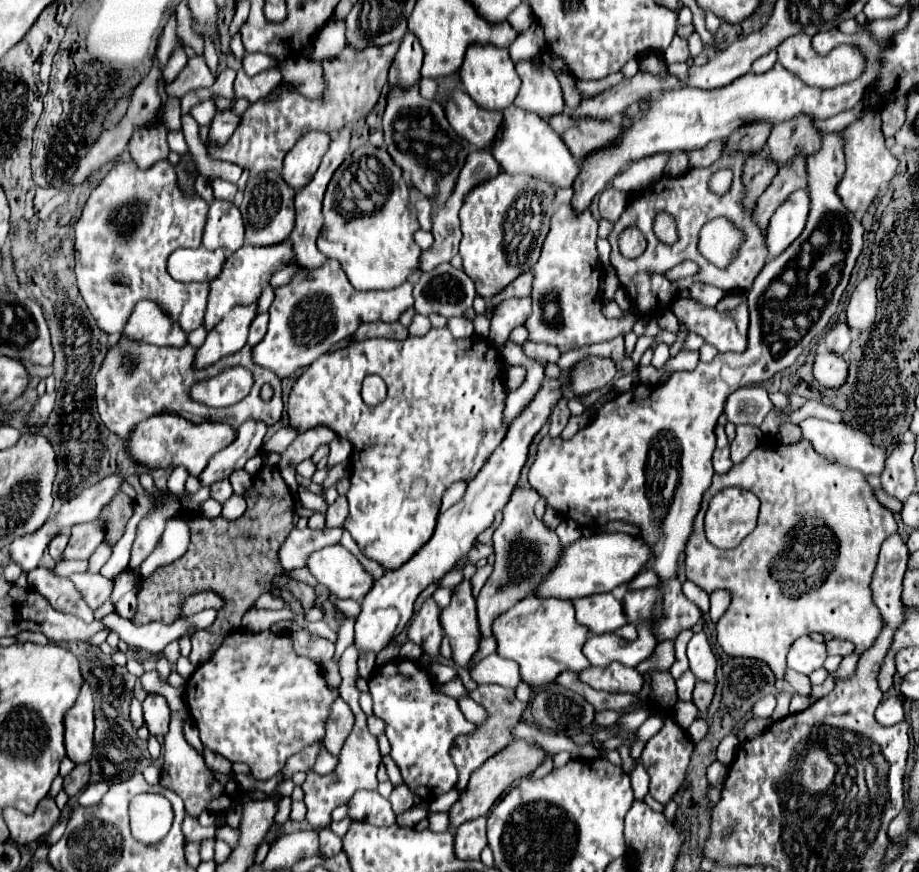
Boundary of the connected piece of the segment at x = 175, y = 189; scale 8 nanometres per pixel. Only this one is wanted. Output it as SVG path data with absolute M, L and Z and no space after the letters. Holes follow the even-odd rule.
M168 159L156 161L146 171L138 169L134 161L120 161L106 173L88 197L82 217L76 223L78 287L102 331L108 335L122 333L134 305L142 299L158 301L186 331L202 325L208 283L174 281L166 271L166 259L180 247L200 247L206 205L204 199L190 199L180 191ZM134 211L140 213L138 219L134 219ZM118 213L126 213L122 217L124 223L134 219L130 231L116 231Z

